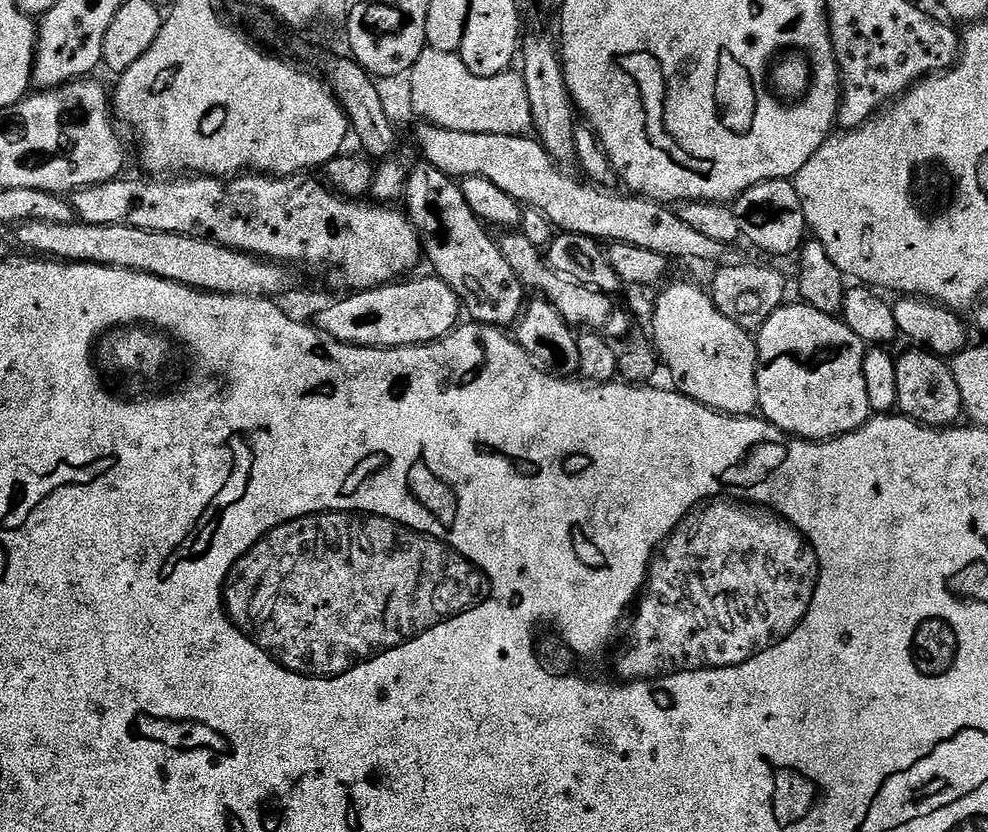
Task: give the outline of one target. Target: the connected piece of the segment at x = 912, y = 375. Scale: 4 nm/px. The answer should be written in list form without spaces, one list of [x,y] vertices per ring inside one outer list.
[[[912,346],[909,352],[896,356],[898,370],[899,411],[929,426],[952,426],[959,416],[965,415],[962,402],[962,390],[958,390],[958,378],[954,378],[952,365],[943,356],[925,350],[920,346]]]

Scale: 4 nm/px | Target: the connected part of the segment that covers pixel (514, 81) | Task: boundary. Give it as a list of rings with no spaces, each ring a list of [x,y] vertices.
[[[427,47],[410,73],[412,104],[421,121],[446,130],[491,136],[522,136],[533,127],[532,110],[523,75],[512,75],[478,78],[466,70],[466,62],[462,62],[459,54],[442,54],[442,50]]]

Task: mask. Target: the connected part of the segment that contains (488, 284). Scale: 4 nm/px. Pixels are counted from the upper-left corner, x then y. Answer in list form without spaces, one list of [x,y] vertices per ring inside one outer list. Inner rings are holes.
[[[423,167],[412,168],[407,180],[406,215],[420,234],[423,255],[432,263],[431,271],[454,290],[463,311],[467,315],[469,312],[475,323],[515,325],[526,307],[526,289],[520,276],[502,256],[497,237],[487,232],[485,221],[477,216],[469,197],[464,197],[456,185],[459,183],[436,168]]]

